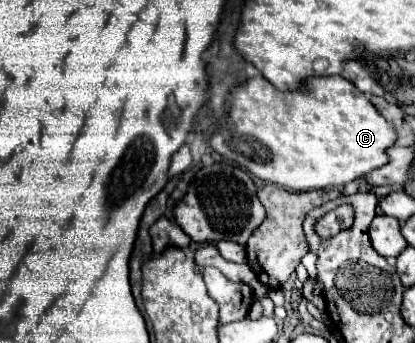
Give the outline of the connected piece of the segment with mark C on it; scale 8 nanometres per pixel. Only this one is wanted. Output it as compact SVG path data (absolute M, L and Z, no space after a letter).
M338 75L310 79L310 93L282 93L268 79L252 77L248 79L248 83L236 87L232 95L234 99L230 117L226 117L226 127L212 135L210 145L214 147L214 151L236 161L258 179L282 185L290 191L312 191L348 185L354 179L364 177L372 169L384 167L388 163L386 151L398 141L394 125L390 125L378 113L368 95L364 95L350 81Z

